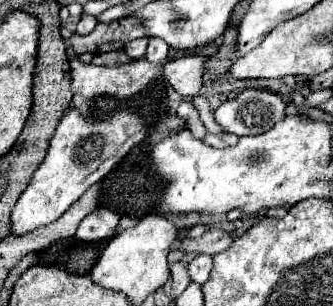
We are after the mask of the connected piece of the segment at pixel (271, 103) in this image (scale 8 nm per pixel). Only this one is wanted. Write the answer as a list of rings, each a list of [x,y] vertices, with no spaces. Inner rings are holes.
[[[245,89],[237,99],[225,101],[215,111],[215,121],[231,135],[259,135],[285,119],[287,103],[269,91]]]

